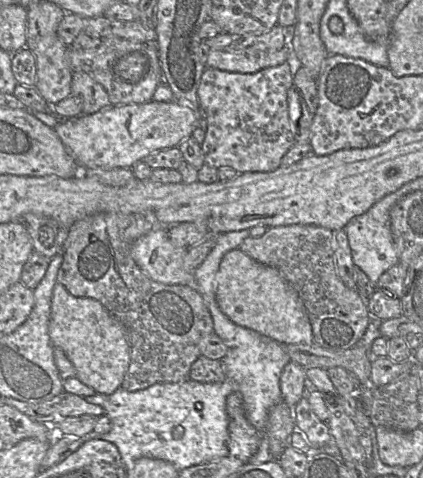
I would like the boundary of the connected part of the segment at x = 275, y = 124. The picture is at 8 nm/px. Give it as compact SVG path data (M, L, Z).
M290 59L281 65L254 73L229 72L206 67L198 87L201 112L207 119L207 133L201 144L204 164L216 169L231 167L238 173L271 172L281 166L283 156L296 142L287 102L287 92L293 86L293 65L294 59Z

